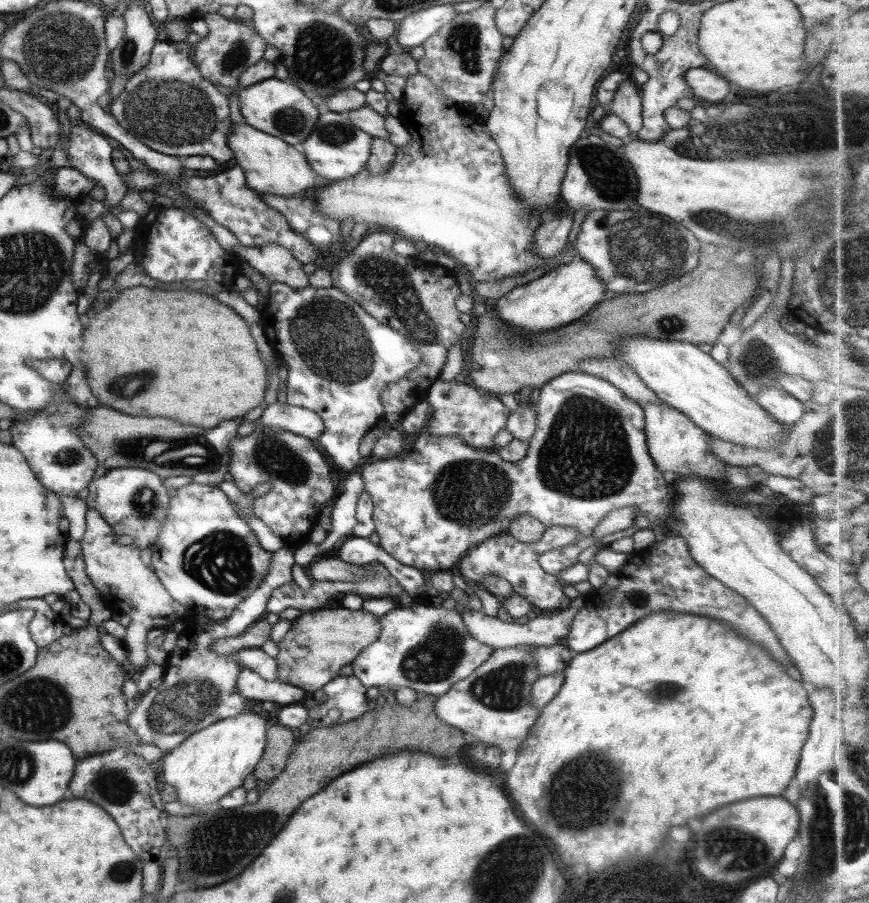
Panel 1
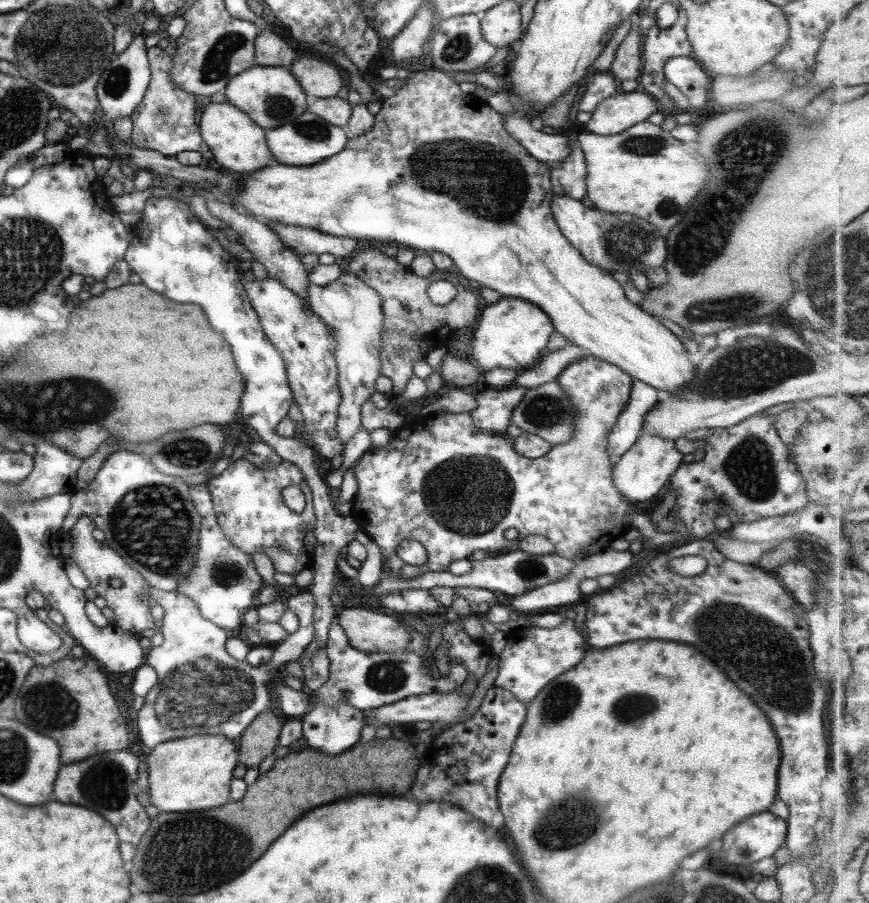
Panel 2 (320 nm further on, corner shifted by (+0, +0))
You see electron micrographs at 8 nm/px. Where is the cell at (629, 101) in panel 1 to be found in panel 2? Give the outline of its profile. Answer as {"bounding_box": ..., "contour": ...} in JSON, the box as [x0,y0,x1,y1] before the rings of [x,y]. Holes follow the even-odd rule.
{"bounding_box":[607,30,642,83],"contour":[[[630,30],[617,45],[614,59],[607,73],[618,83],[622,80],[637,79],[642,67],[641,34]]]}

